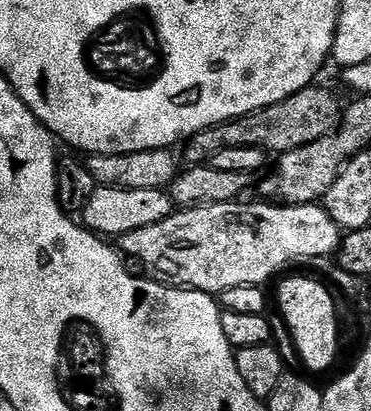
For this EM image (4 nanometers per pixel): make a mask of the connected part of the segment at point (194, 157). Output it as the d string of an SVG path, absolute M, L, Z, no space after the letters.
M314 84L295 92L295 96L279 104L271 104L254 114L199 132L184 143L186 163L189 166L212 163L215 152L223 152L223 148L261 148L270 155L280 156L295 148L303 148L303 144L315 144L315 140L323 140L323 136L327 136L341 123L342 113L343 102L320 84Z

